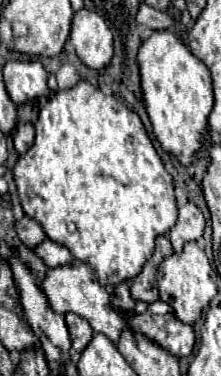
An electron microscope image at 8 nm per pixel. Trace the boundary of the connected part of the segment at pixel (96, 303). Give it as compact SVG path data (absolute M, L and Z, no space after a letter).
M73 261L69 265L59 265L59 267L49 267L45 279L39 283L41 291L45 293L49 307L55 313L77 313L83 319L89 321L89 325L93 327L93 331L99 331L103 335L107 335L113 343L117 343L121 329L123 329L123 317L111 307L109 301L109 293L105 291L103 285L99 285L97 275L93 273L93 269L87 263L81 261Z

